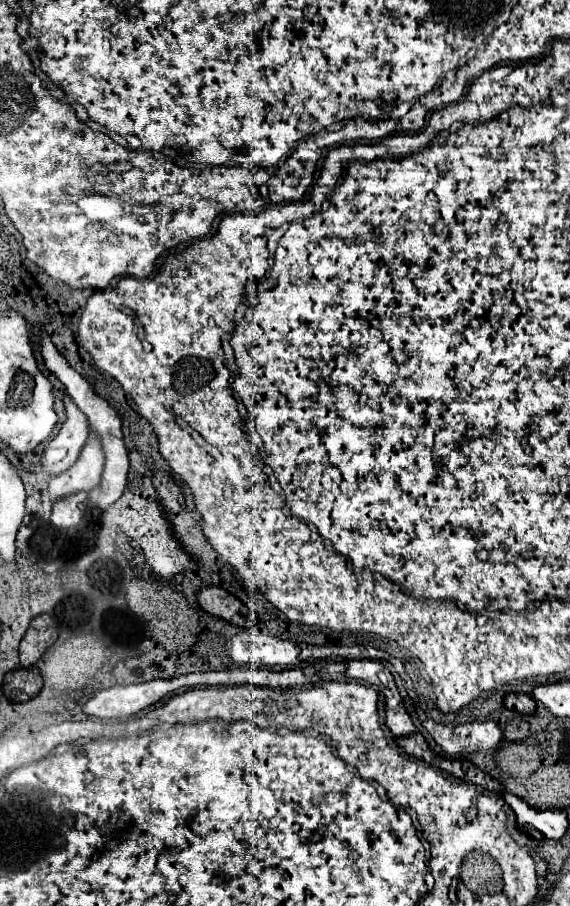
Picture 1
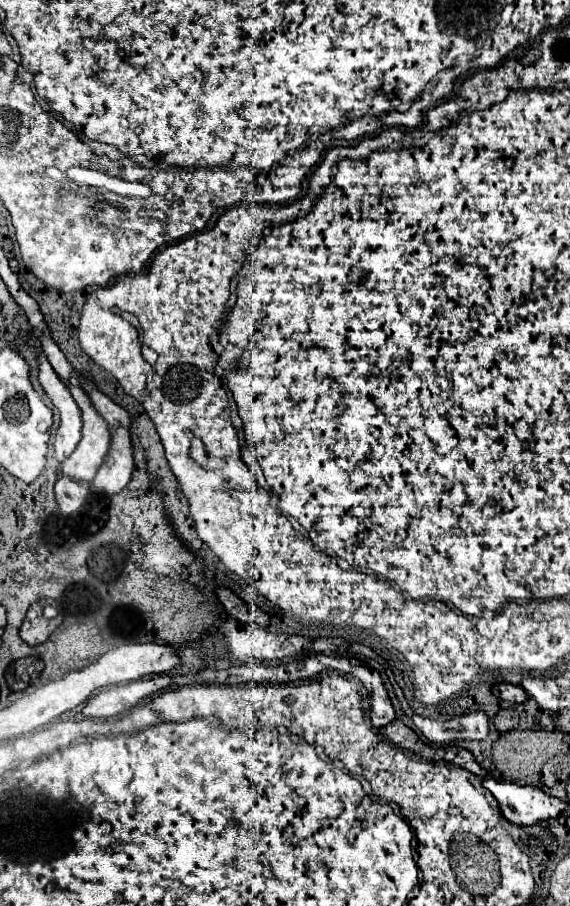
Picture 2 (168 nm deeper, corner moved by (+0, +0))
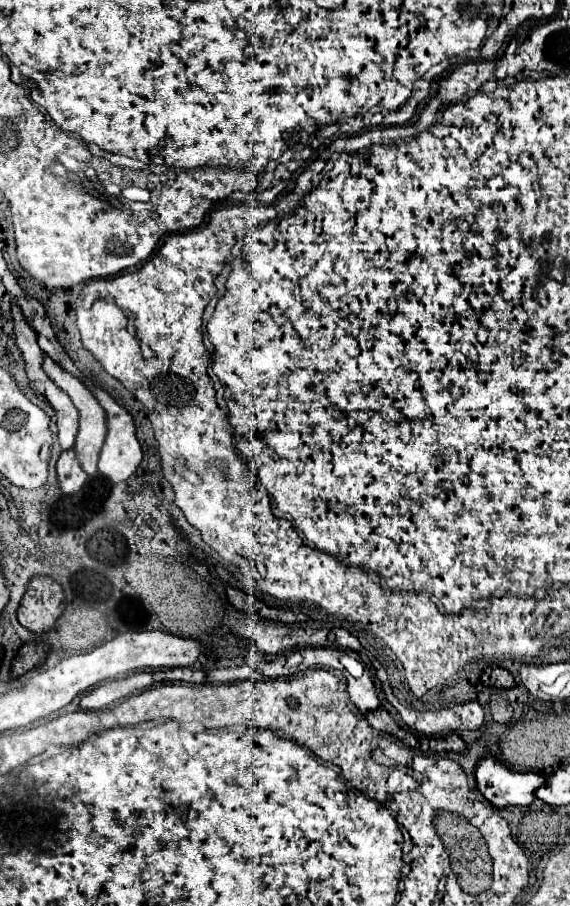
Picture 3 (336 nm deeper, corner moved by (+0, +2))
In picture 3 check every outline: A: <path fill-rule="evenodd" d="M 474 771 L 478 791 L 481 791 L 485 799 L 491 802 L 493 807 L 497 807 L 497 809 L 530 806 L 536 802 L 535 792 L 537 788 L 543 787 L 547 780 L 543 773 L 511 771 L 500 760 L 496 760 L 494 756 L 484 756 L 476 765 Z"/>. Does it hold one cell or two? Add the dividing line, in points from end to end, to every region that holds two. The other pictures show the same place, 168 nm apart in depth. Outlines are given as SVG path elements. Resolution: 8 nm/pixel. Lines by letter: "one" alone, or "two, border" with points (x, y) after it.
A: one

